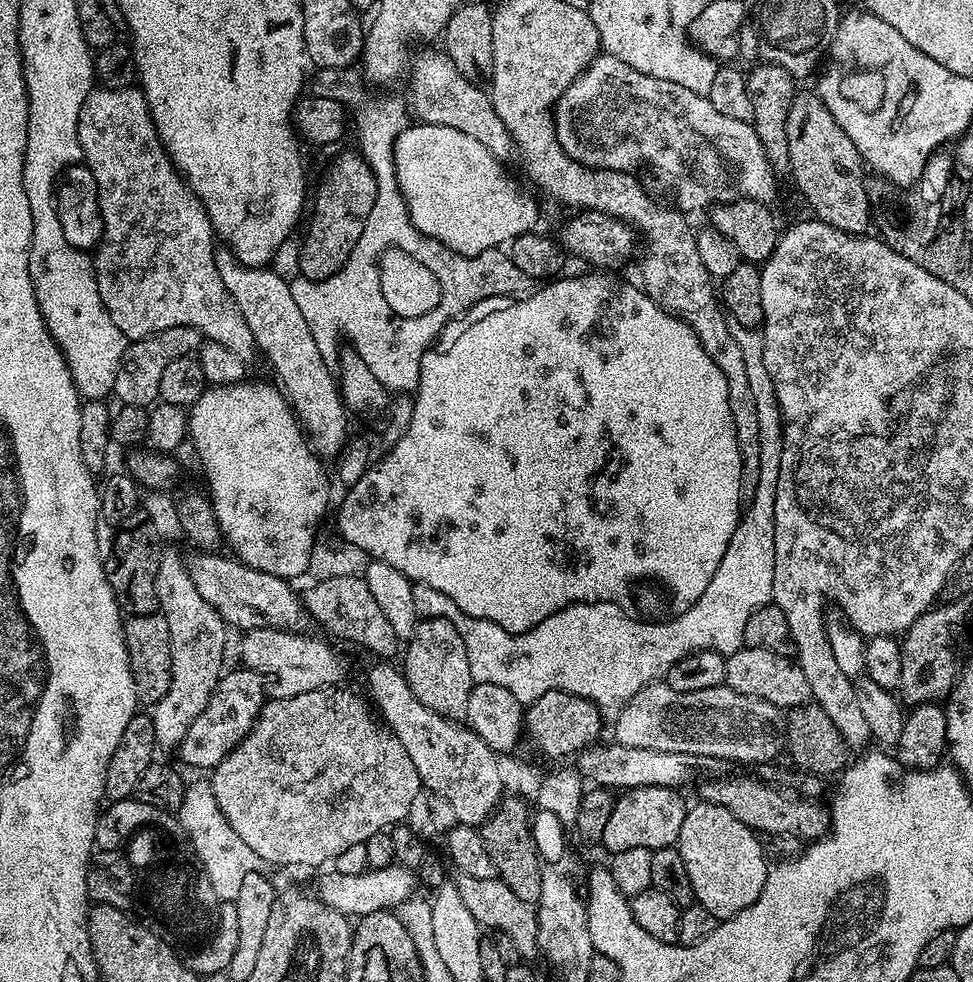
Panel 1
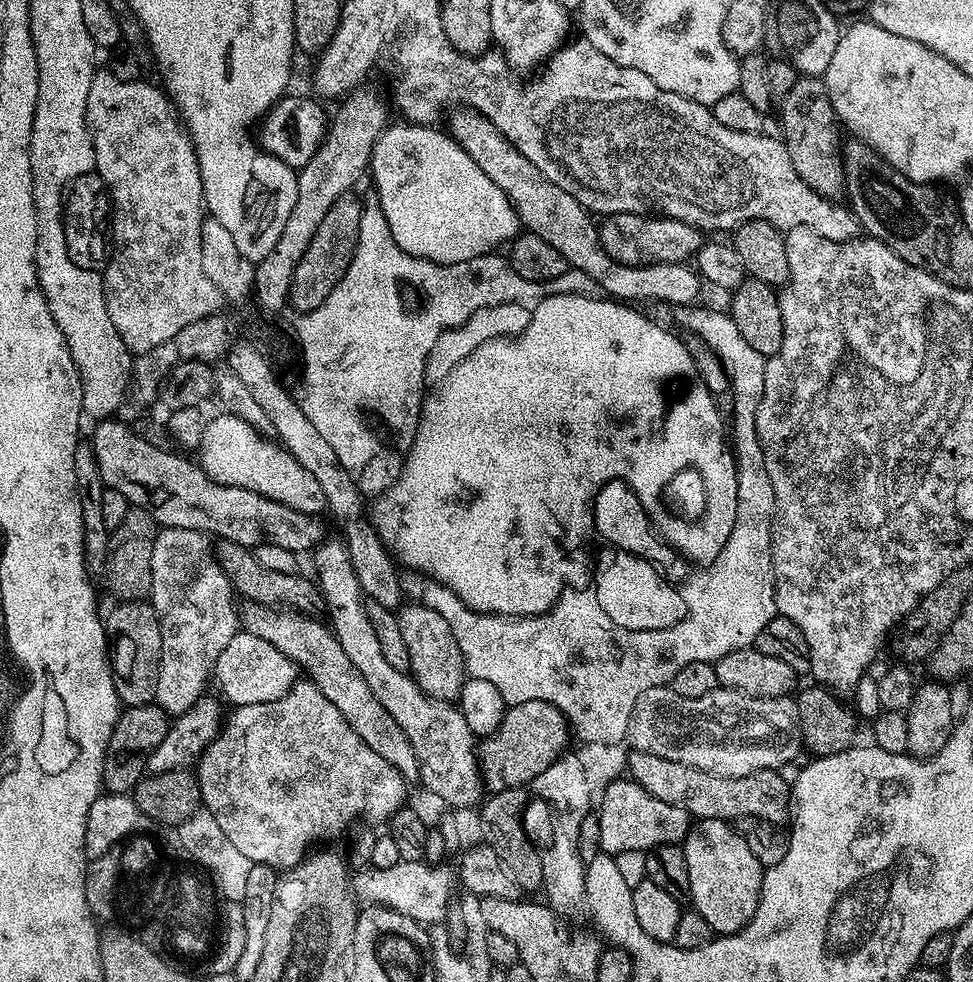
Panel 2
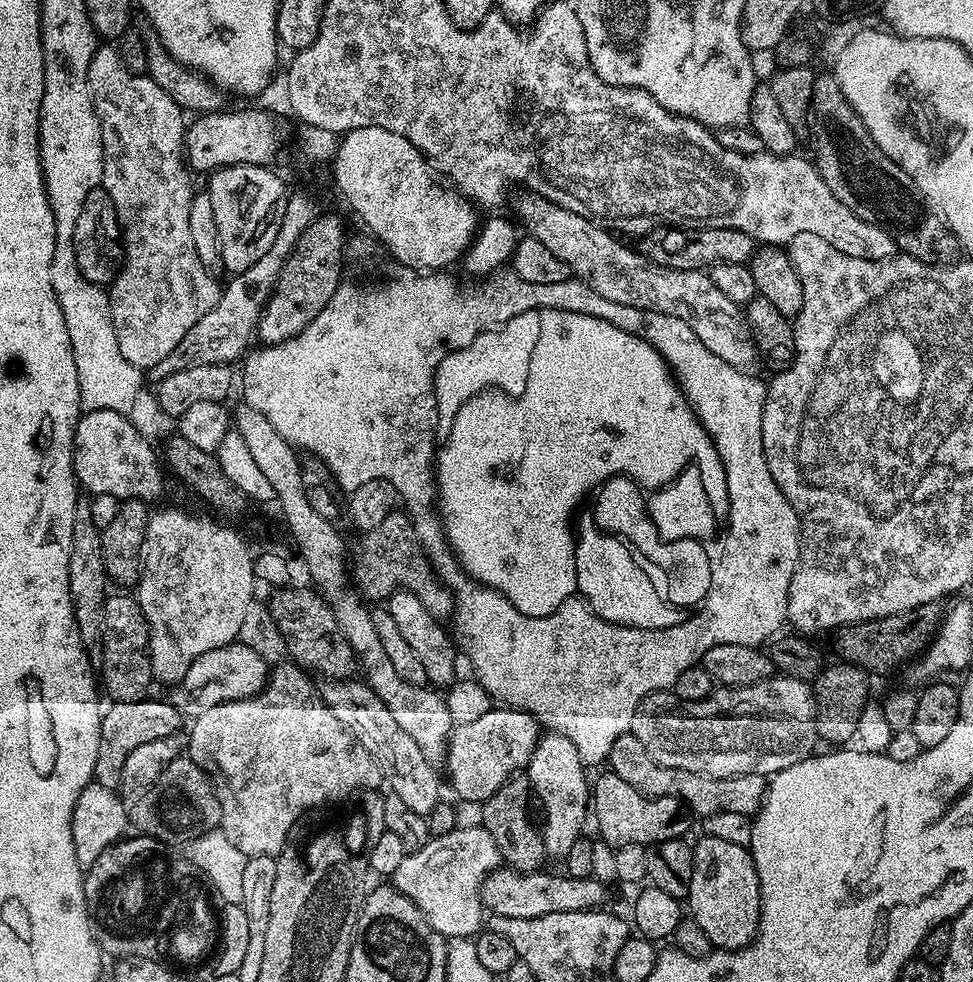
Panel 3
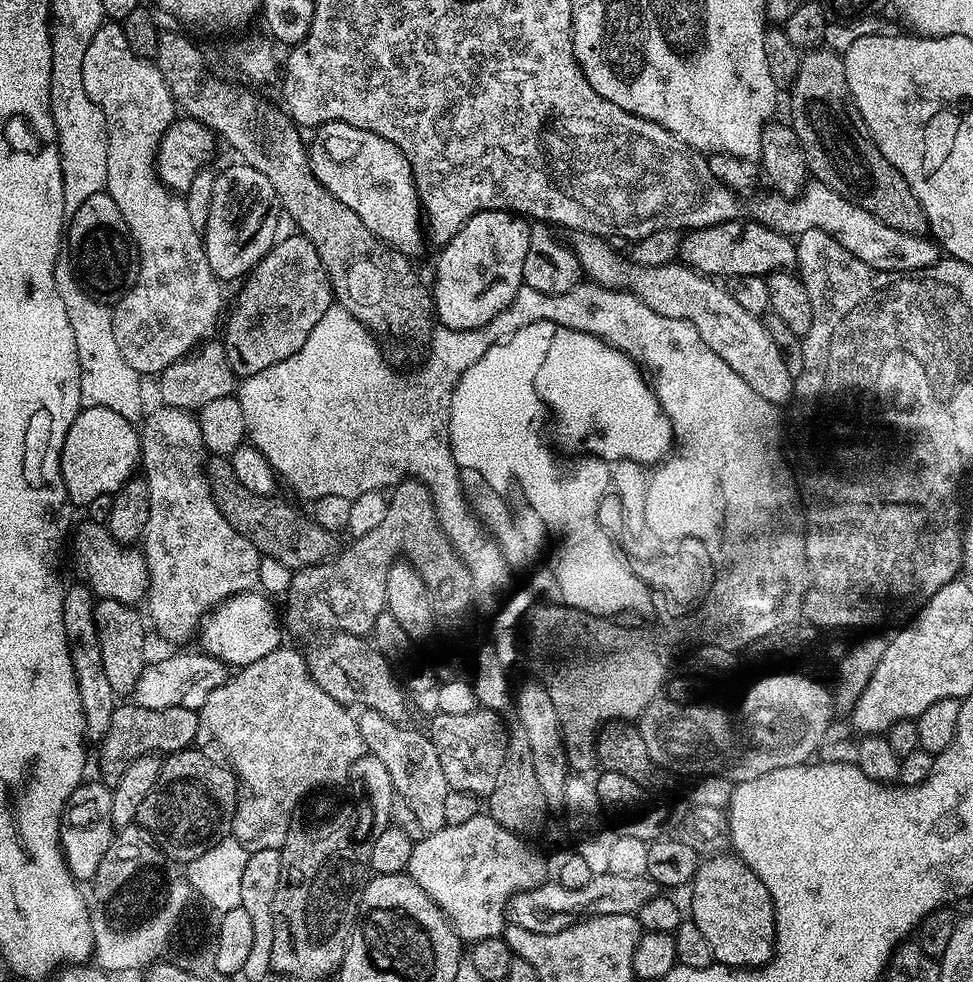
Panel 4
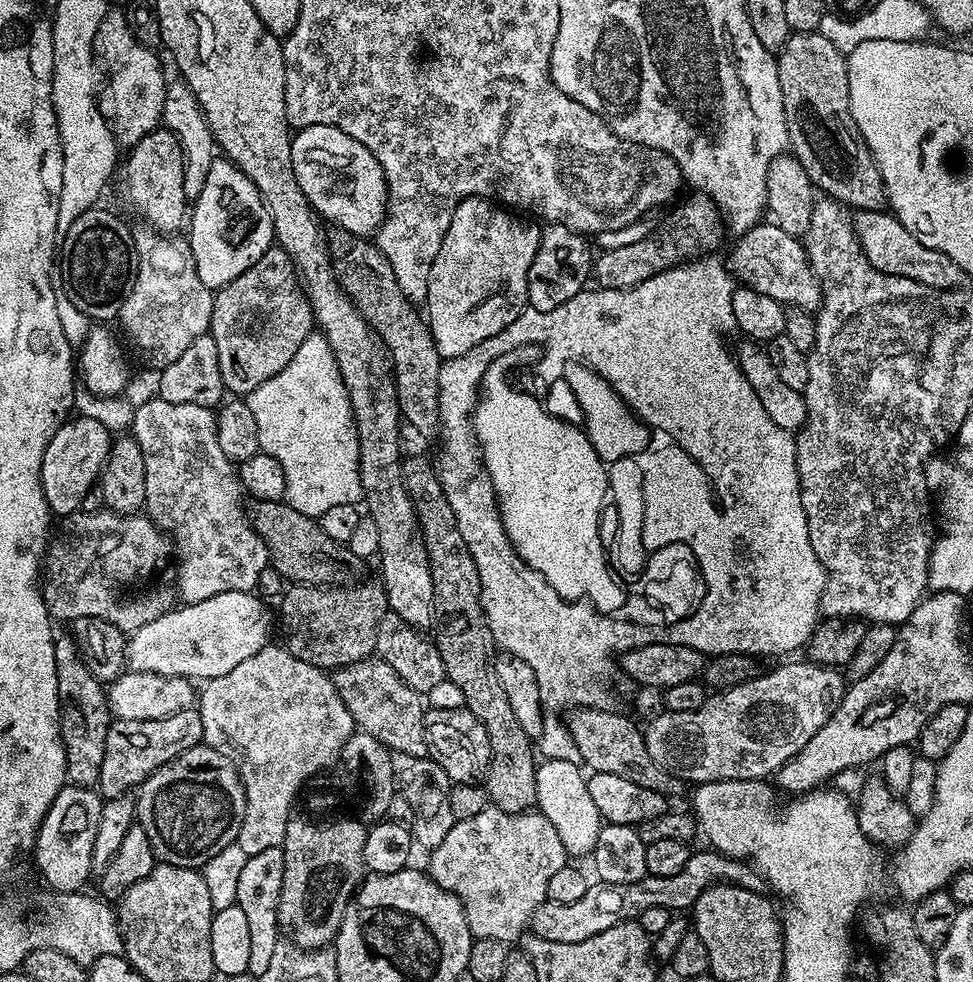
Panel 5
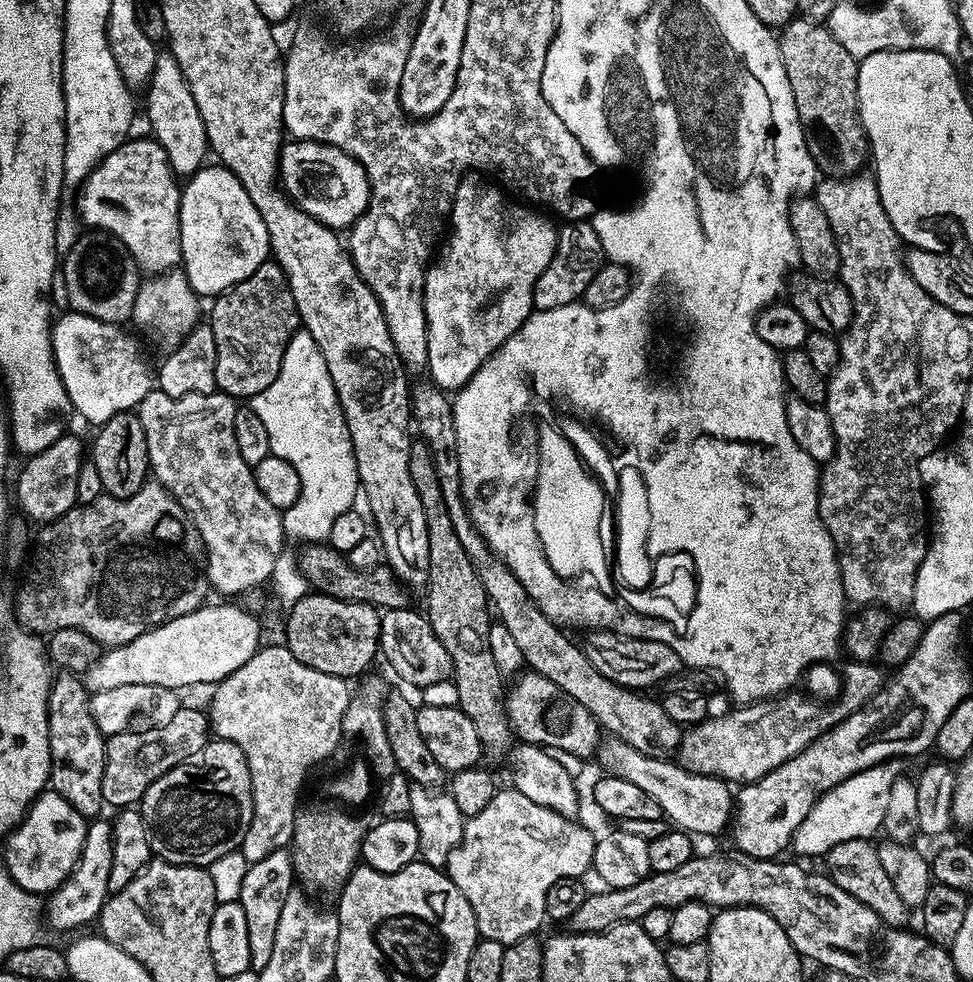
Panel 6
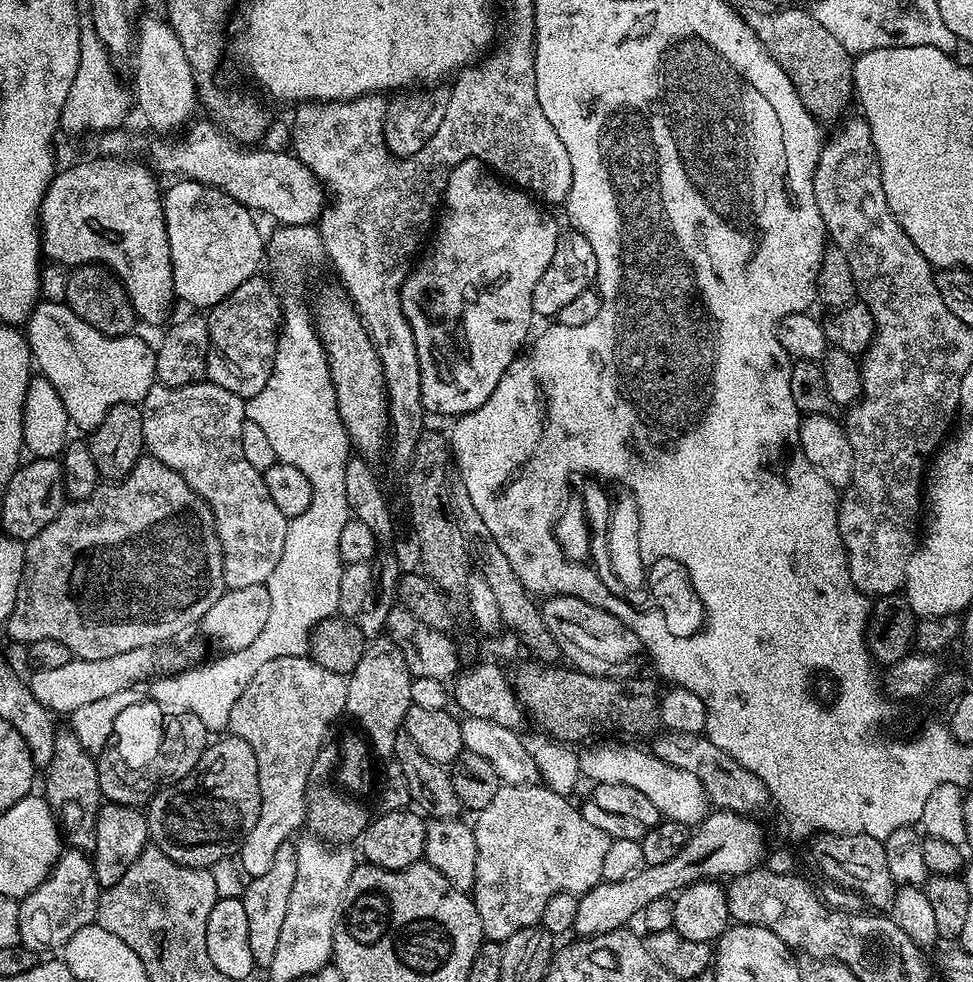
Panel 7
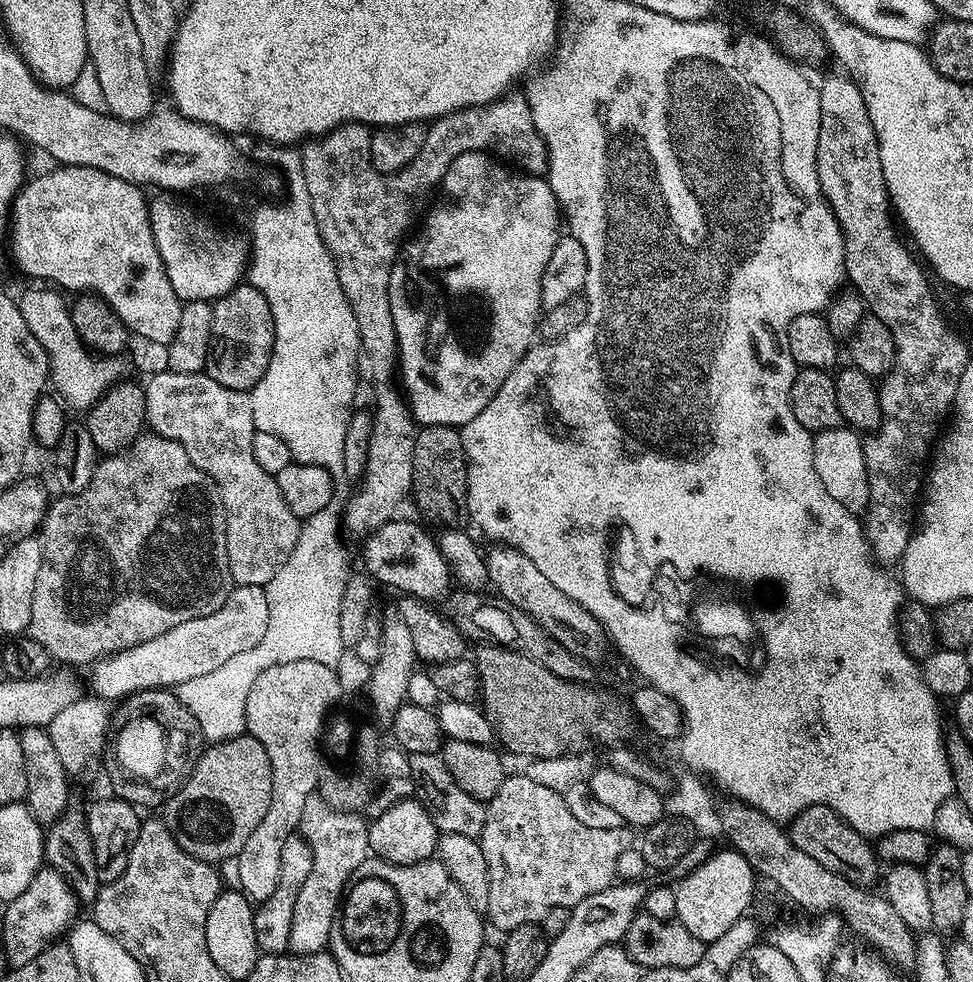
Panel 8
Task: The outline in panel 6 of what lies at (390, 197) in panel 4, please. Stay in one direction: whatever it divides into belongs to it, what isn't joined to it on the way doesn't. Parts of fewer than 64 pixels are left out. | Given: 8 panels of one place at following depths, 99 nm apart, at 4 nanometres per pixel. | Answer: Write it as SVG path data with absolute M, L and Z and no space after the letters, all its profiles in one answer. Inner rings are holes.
M323 140L285 143L280 149L278 183L296 207L333 230L351 229L352 223L368 209L366 170L353 156Z

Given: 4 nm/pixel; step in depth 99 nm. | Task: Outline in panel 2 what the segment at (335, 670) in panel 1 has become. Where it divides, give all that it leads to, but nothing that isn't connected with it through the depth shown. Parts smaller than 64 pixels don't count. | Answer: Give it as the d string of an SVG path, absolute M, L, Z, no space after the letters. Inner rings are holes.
M240 630L234 638L230 638L222 654L218 654L216 663L212 665L210 680L214 688L216 684L219 699L224 702L229 700L229 705L274 702L298 683L298 669L294 661L270 646L270 642Z

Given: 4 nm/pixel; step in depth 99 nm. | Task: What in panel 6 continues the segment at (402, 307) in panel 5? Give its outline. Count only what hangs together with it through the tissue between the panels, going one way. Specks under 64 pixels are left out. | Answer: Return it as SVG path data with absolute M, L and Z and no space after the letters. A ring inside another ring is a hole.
M431 382L420 384L417 388L415 385L410 392L412 420L414 428L416 424L417 430L420 431L419 439L434 458L438 486L442 490L442 498L448 507L450 522L454 522L454 534L458 534L458 542L462 542L462 550L466 550L466 558L470 558L486 590L495 619L510 630L515 644L522 652L525 665L531 671L542 674L542 678L550 678L554 686L558 686L564 693L570 694L580 705L590 710L603 731L617 740L634 746L634 750L653 756L656 760L671 757L680 747L682 728L666 715L663 703L659 699L651 700L643 691L624 688L622 685L610 682L610 678L598 674L598 670L590 666L590 658L586 658L583 647L577 641L575 644L567 636L569 633L562 630L561 625L546 618L546 614L542 614L542 610L532 600L532 596L526 594L522 582L514 578L514 574L492 553L490 546L478 534L462 498L452 400L444 396L447 395Z

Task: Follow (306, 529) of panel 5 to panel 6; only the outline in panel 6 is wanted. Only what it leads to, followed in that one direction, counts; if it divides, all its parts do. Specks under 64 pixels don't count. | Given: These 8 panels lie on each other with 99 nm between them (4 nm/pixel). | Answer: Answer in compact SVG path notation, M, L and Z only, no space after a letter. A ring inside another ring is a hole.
M321 542L311 545L303 557L299 557L300 573L306 577L309 585L318 587L323 595L333 596L339 600L357 600L363 604L371 604L377 610L385 608L409 607L409 589L401 584L400 579L392 573L387 563L381 562L374 568L358 569L348 564L347 555L336 552L327 543Z

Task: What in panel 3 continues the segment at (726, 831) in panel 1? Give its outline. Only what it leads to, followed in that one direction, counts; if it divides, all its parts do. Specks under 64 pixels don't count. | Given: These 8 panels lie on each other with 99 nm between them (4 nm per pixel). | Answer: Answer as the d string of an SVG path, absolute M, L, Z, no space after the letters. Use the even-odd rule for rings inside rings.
M701 835L699 839L700 841L695 841L692 850L694 878L690 878L686 908L691 920L702 926L713 949L736 952L750 944L756 936L756 931L760 929L760 883L752 854L745 845L726 842L723 838Z

